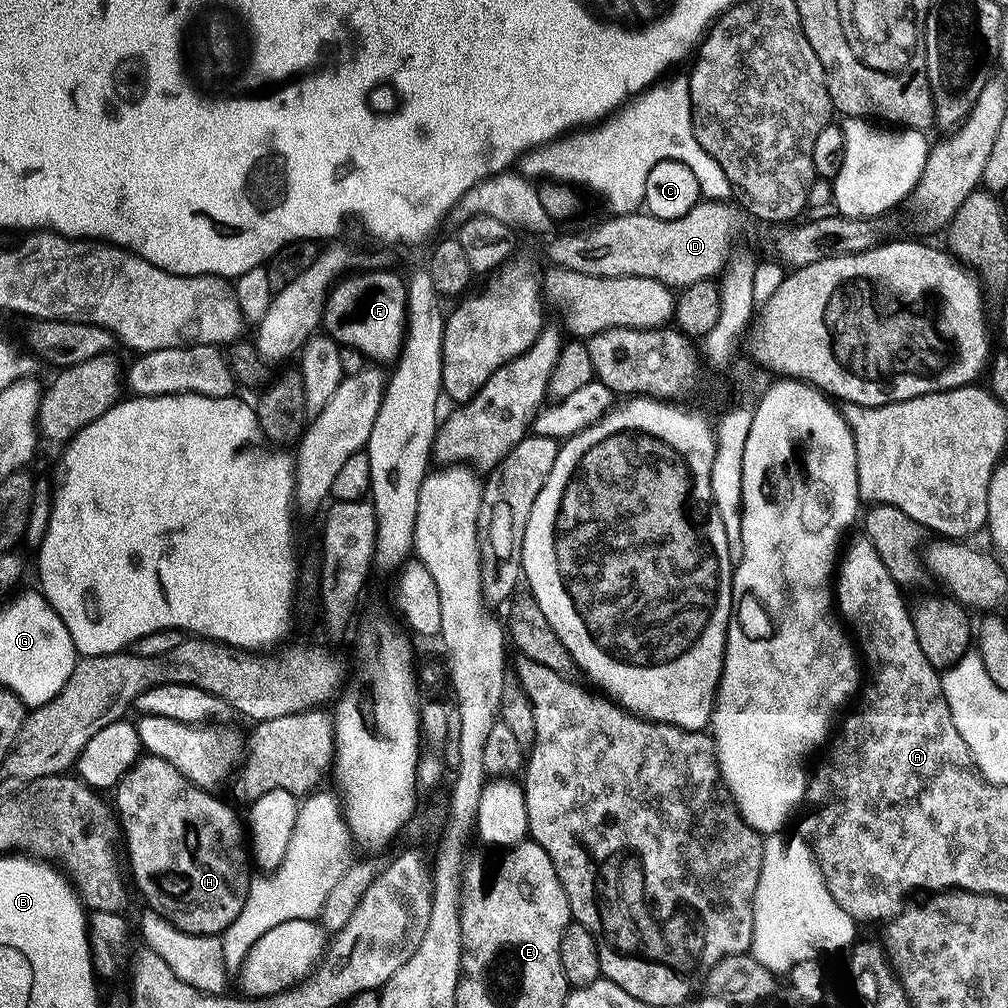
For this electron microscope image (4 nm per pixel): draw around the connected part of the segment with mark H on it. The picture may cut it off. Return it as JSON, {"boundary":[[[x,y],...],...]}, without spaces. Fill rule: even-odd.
{"boundary":[[[141,755],[131,769],[117,782],[114,787],[114,808],[122,823],[122,836],[128,839],[128,856],[132,862],[132,874],[136,878],[136,888],[144,895],[144,900],[149,909],[157,911],[162,918],[166,918],[177,927],[178,930],[188,932],[191,935],[220,936],[242,914],[242,906],[246,902],[246,894],[254,877],[254,864],[250,859],[250,844],[246,839],[246,824],[240,816],[224,800],[219,800],[216,794],[203,788],[198,788],[181,774],[170,762],[166,762],[157,756]]]}

